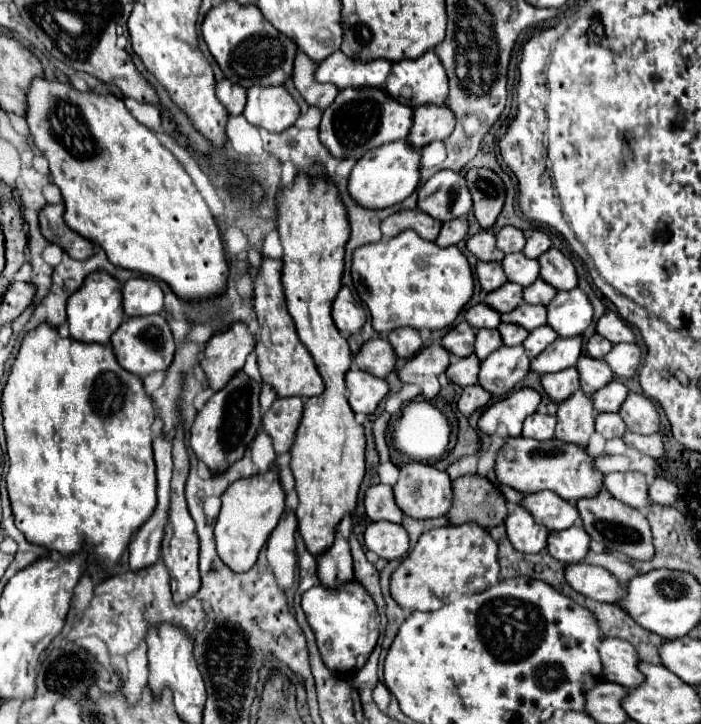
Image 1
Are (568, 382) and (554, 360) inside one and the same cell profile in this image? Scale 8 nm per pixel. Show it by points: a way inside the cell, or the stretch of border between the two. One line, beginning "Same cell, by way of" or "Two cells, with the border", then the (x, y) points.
Two cells, with the border (540, 376), (548, 375), (549, 373), (558, 373), (559, 371), (563, 371), (563, 369), (568, 369), (569, 367), (575, 366)

